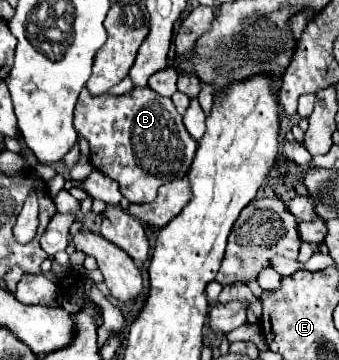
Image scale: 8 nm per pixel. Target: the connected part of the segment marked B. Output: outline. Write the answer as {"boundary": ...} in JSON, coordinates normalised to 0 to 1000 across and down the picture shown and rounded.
{"boundary":[[[395,242],[366,264],[265,264],[254,247],[236,258],[230,292],[218,303],[218,358],[236,381],[265,397],[265,453],[295,481],[330,492],[354,508],[354,536],[389,564],[448,564],[466,542],[466,519],[531,497],[555,481],[578,425],[578,392],[555,375],[537,319],[519,308],[501,269],[478,269],[448,242]]]}

